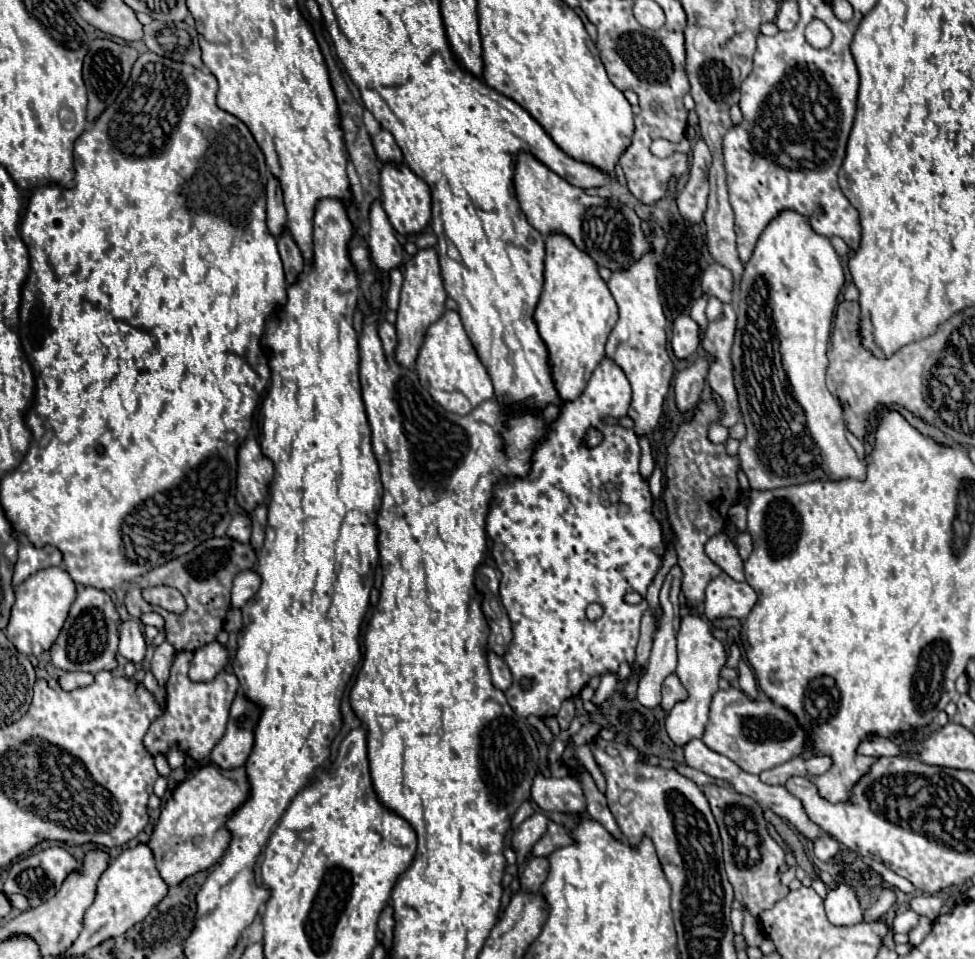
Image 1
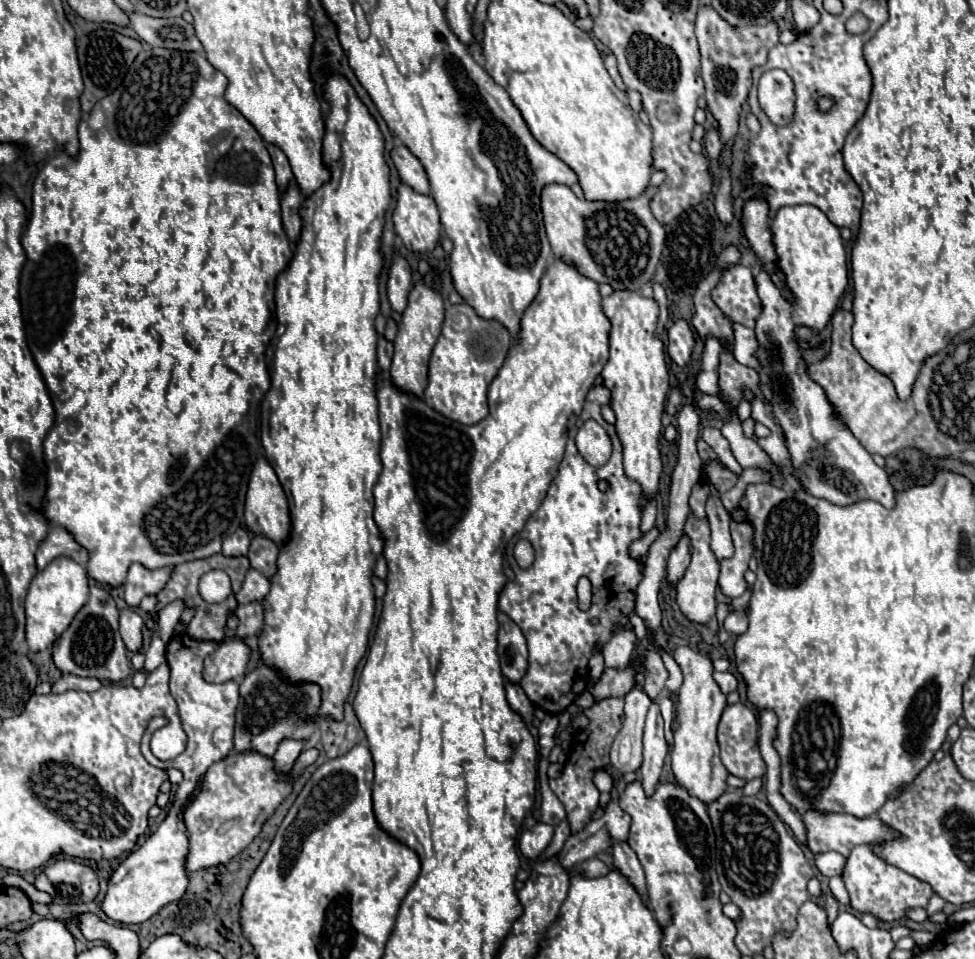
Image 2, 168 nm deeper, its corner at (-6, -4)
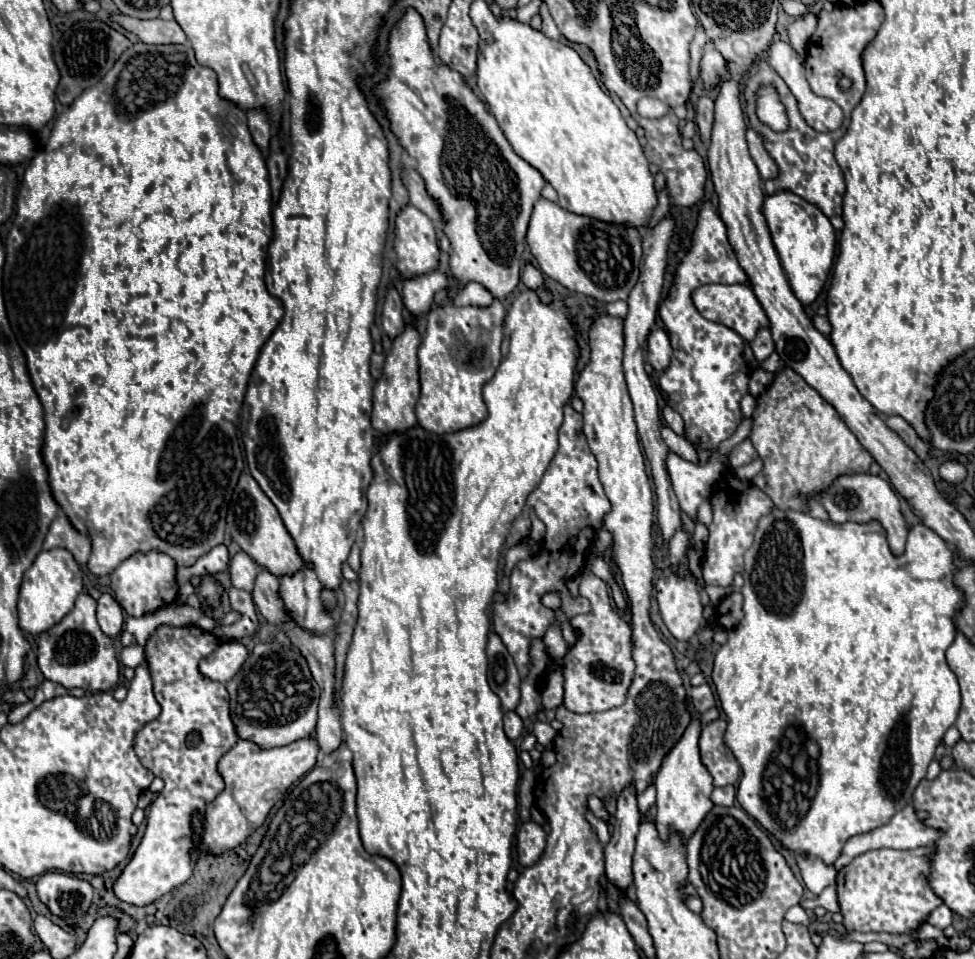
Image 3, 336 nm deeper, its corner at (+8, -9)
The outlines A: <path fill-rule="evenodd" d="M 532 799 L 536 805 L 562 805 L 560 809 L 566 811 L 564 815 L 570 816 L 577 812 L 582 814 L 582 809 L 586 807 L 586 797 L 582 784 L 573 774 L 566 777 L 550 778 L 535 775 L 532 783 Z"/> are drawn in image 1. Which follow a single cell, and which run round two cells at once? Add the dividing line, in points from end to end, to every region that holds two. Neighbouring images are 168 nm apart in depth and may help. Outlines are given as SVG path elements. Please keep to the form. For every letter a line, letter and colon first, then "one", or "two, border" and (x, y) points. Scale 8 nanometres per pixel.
A: one

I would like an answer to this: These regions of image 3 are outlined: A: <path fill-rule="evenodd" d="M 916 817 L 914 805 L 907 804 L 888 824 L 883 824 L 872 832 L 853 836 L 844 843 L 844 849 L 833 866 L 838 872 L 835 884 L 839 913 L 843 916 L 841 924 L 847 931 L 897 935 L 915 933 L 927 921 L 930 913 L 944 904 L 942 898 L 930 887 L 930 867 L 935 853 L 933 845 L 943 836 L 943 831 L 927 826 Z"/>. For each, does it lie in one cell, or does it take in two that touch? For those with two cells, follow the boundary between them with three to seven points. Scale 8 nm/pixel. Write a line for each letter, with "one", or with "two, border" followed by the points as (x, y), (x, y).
A: two, border (932, 846), (921, 845), (911, 849), (870, 849), (856, 855), (838, 872)

